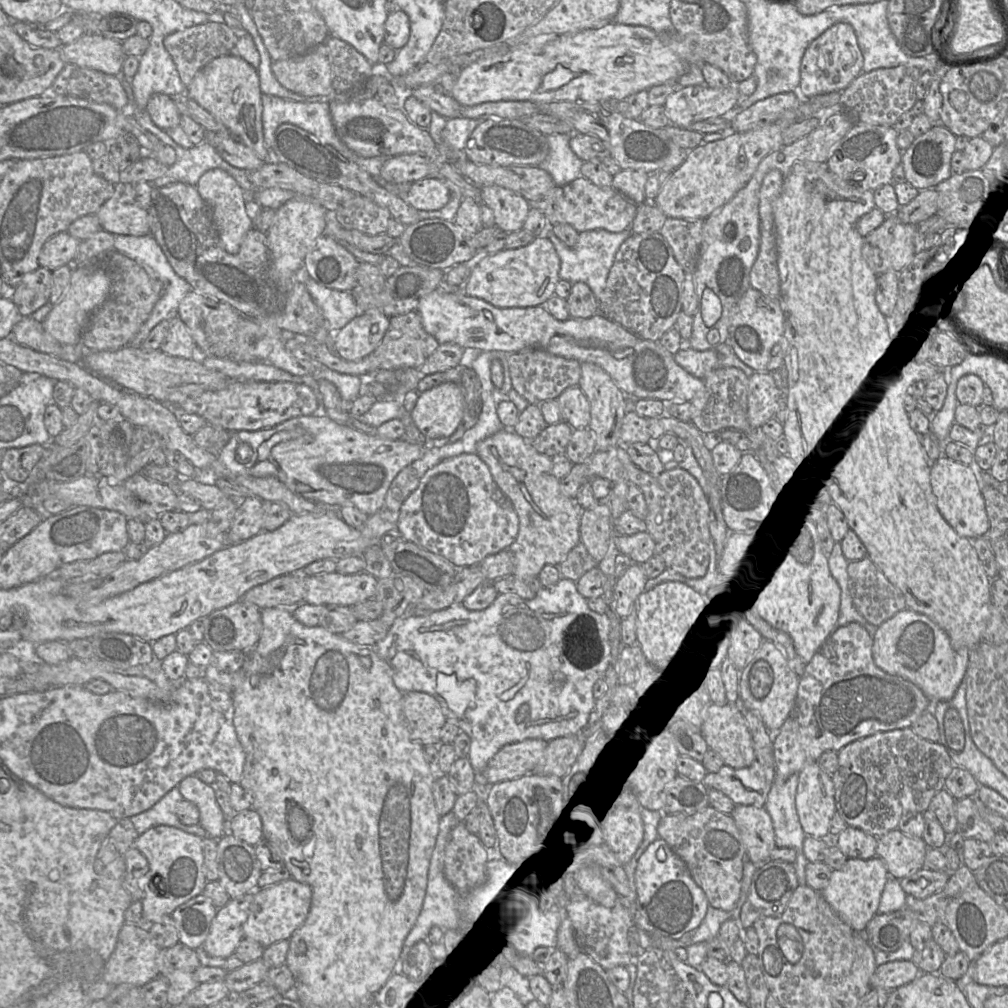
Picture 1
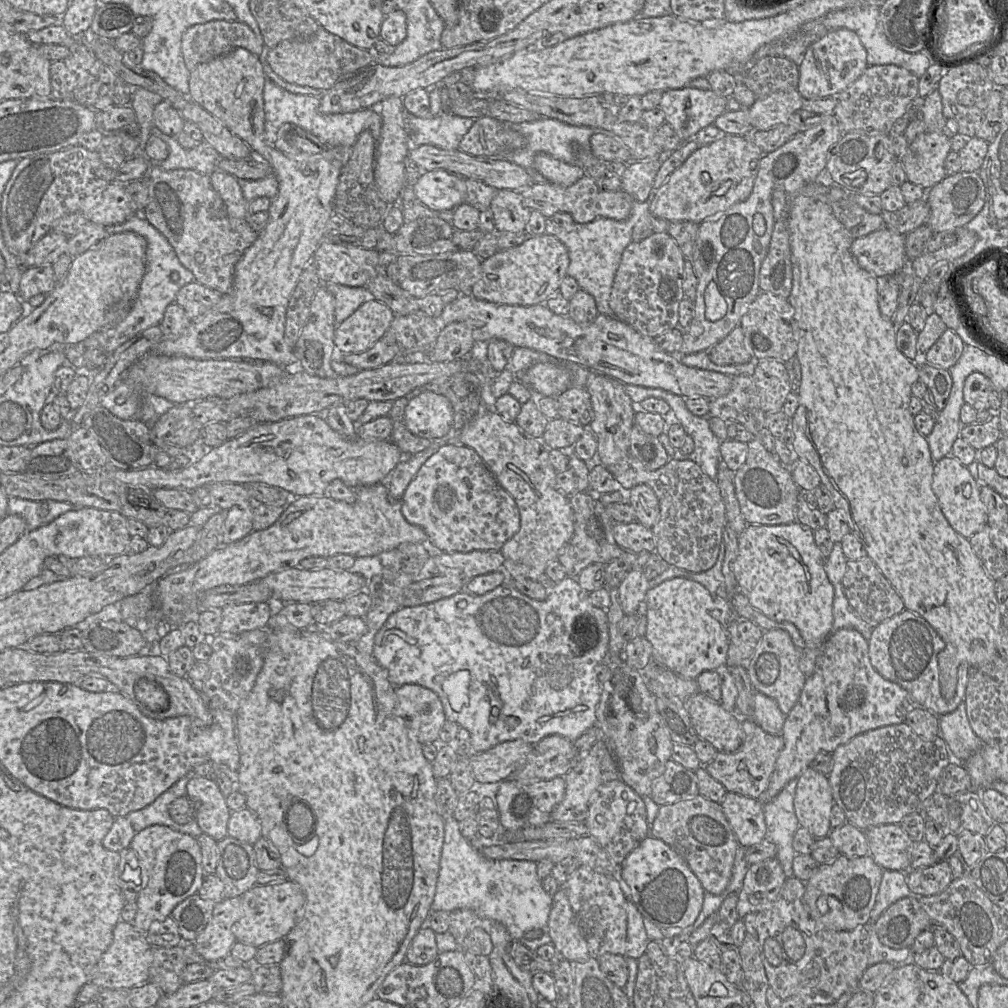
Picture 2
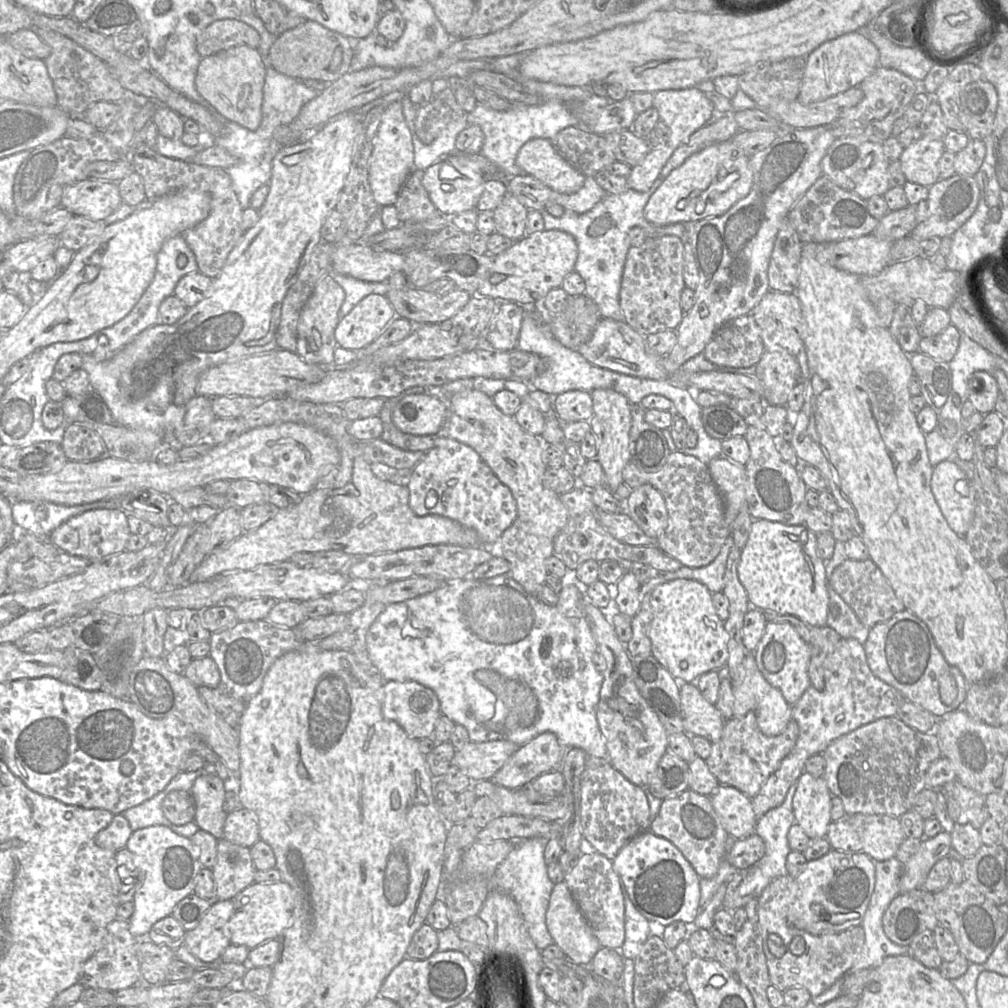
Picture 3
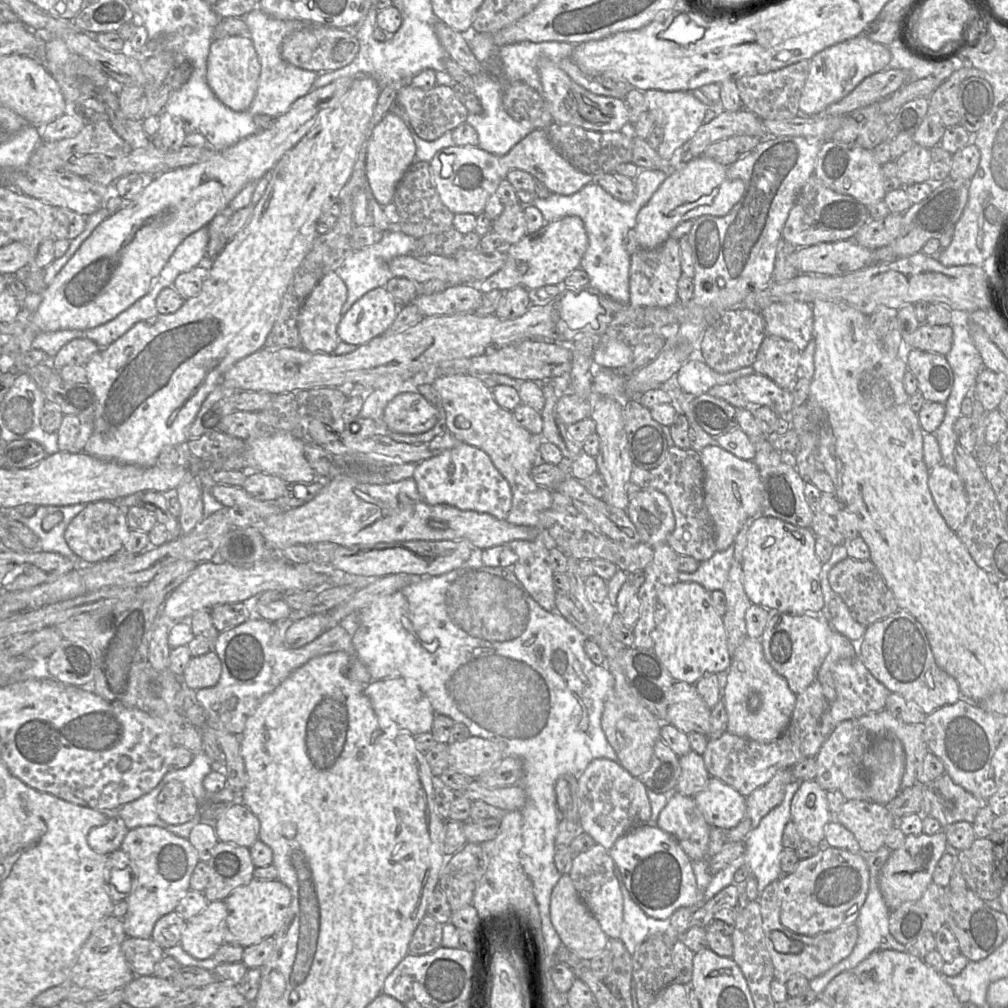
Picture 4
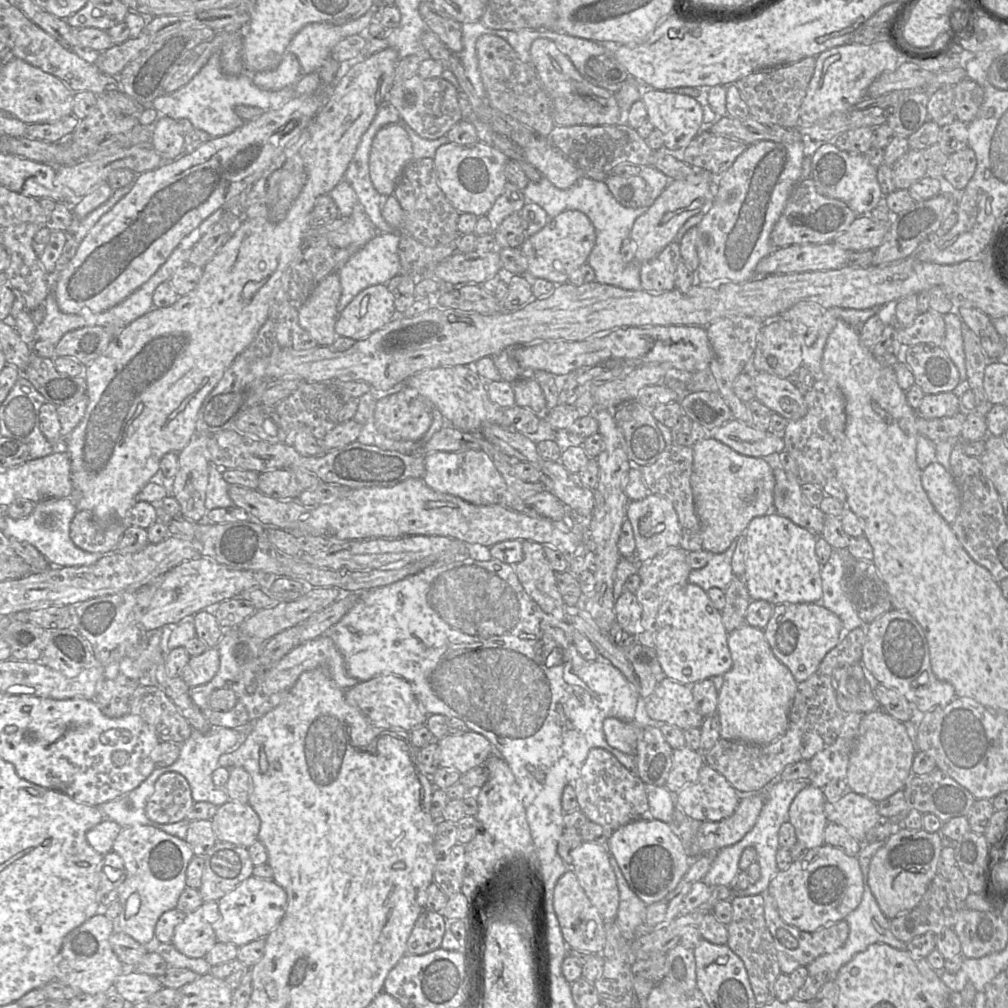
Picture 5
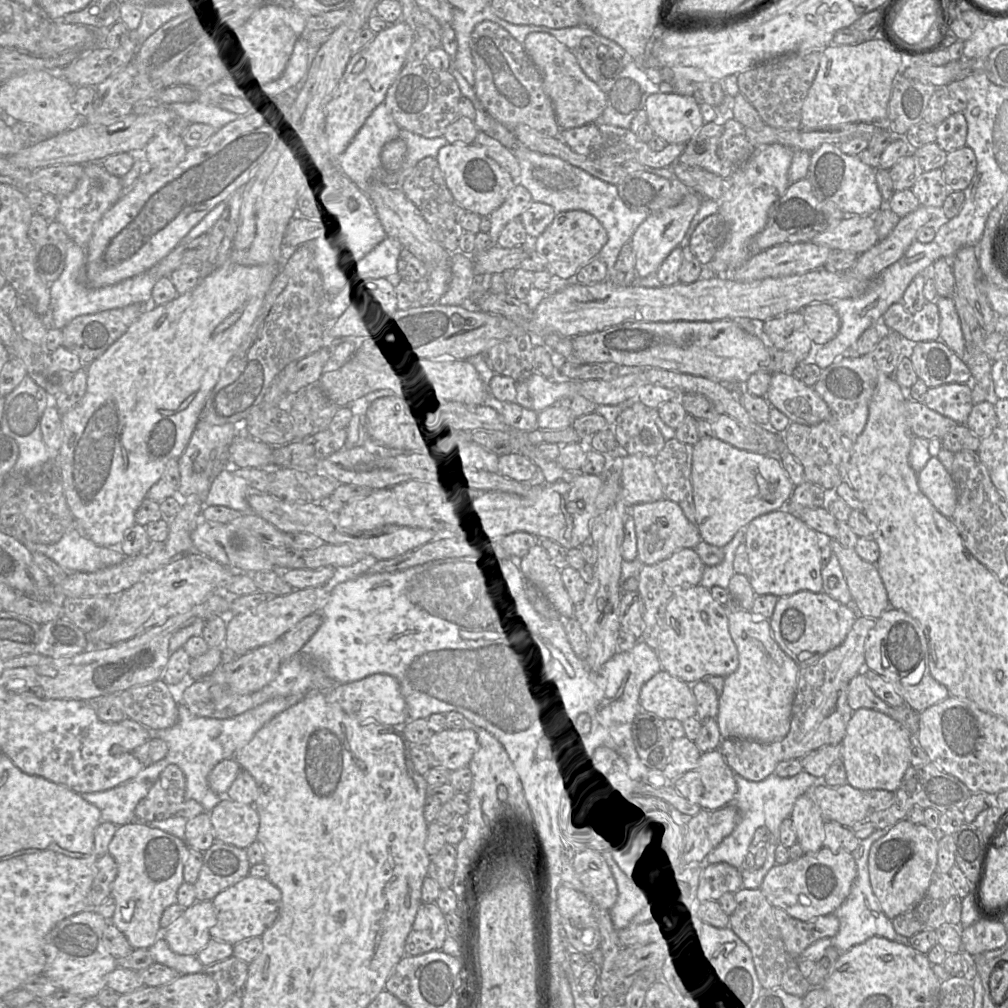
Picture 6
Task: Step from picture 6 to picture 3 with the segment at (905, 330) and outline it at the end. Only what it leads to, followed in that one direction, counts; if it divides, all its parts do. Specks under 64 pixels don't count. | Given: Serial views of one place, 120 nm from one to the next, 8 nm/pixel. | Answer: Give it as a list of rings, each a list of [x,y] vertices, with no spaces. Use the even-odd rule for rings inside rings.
[[[950,324],[935,336],[922,337],[919,343],[919,351],[937,361],[948,363],[953,359],[958,350],[960,337],[960,331]]]

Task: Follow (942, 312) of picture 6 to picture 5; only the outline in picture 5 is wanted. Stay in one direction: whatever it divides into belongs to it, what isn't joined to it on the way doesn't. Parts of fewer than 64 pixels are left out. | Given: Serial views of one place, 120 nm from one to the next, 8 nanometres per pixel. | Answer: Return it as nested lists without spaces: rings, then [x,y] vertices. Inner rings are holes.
[[[949,312],[944,315],[944,321],[946,330],[942,348],[957,367],[960,381],[965,381],[967,380],[967,375],[963,348],[962,320],[956,312]]]

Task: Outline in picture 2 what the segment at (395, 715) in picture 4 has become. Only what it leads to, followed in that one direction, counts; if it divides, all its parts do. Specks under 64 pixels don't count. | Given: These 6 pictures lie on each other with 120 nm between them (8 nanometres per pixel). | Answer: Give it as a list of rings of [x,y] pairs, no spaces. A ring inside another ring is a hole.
[[[417,684],[398,686],[395,714],[422,745],[439,742],[446,716],[439,697],[432,690]]]

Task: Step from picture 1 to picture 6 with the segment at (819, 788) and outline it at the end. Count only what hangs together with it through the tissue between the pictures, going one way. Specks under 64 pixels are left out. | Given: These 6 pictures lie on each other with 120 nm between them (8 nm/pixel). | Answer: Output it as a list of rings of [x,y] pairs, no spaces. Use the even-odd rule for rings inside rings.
[[[810,793],[796,800],[790,819],[796,833],[797,843],[805,853],[814,853],[823,847],[825,820]]]

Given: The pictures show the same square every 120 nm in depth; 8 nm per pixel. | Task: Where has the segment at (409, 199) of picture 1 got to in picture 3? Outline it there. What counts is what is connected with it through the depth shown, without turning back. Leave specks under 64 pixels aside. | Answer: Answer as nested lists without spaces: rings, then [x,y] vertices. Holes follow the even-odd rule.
[[[454,151],[442,162],[429,166],[422,179],[422,185],[437,210],[441,213],[454,216],[461,212],[476,209],[487,177],[481,172],[475,172],[459,162],[461,152]]]

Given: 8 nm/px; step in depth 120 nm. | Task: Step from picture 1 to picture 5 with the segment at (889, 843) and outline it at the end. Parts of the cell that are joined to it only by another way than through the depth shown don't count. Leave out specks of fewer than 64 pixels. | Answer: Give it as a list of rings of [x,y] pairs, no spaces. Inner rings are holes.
[[[847,790],[846,793],[836,802],[826,802],[824,811],[828,822],[838,824],[862,845],[867,843],[868,832],[879,822],[881,815],[877,809],[877,803],[873,800]]]

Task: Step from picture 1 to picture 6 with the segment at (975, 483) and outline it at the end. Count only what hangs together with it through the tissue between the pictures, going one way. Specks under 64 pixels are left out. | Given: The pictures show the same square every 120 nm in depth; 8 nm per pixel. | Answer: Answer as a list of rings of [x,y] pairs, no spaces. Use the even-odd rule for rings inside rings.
[[[931,457],[918,473],[918,486],[935,508],[951,518],[957,504],[956,487],[950,473],[937,457]]]

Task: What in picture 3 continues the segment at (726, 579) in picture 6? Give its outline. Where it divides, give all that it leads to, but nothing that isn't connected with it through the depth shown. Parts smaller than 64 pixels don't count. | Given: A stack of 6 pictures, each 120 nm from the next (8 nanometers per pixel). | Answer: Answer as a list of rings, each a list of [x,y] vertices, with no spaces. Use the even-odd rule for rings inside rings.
[[[730,535],[718,556],[707,566],[700,568],[682,566],[676,571],[661,574],[666,581],[682,578],[691,579],[704,584],[711,593],[722,592],[727,559],[733,545],[733,539]]]

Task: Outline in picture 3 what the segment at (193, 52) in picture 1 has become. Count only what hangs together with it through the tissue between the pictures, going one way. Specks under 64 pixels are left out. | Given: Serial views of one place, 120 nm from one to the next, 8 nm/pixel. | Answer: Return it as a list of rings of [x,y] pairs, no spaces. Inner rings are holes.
[[[236,19],[212,22],[196,39],[196,50],[201,58],[228,50],[239,45],[258,48],[259,33],[248,24]]]

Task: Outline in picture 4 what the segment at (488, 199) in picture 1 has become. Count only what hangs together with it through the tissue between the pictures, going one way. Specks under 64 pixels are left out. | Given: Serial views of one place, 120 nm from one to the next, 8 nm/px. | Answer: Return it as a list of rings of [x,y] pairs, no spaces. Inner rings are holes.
[[[521,203],[504,208],[493,221],[493,232],[497,233],[507,245],[516,244],[526,233],[524,206]]]

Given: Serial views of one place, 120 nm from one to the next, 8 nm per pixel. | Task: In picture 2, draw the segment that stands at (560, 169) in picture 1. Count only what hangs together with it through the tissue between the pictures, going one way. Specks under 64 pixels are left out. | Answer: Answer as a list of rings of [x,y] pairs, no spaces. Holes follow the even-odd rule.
[[[541,117],[532,122],[505,124],[507,124],[511,129],[525,136],[527,139],[527,144],[519,150],[505,154],[504,158],[524,168],[529,174],[532,183],[541,184],[547,184],[550,182],[534,167],[534,157],[537,153],[544,152],[565,163],[577,165],[578,148],[581,147],[584,150],[591,150],[590,138],[594,133],[597,132],[597,130],[592,127],[574,126],[559,120],[545,117]]]

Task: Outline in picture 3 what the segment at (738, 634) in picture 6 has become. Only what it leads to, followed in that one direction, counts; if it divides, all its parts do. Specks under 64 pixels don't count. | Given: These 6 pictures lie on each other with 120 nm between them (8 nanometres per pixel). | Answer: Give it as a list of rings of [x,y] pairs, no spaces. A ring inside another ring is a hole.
[[[748,652],[741,666],[741,674],[736,681],[731,681],[734,694],[733,718],[742,718],[748,712],[753,712],[756,716],[756,722],[759,730],[766,736],[777,736],[784,731],[792,719],[792,706],[789,705],[782,693],[770,685],[759,671],[754,652]]]

